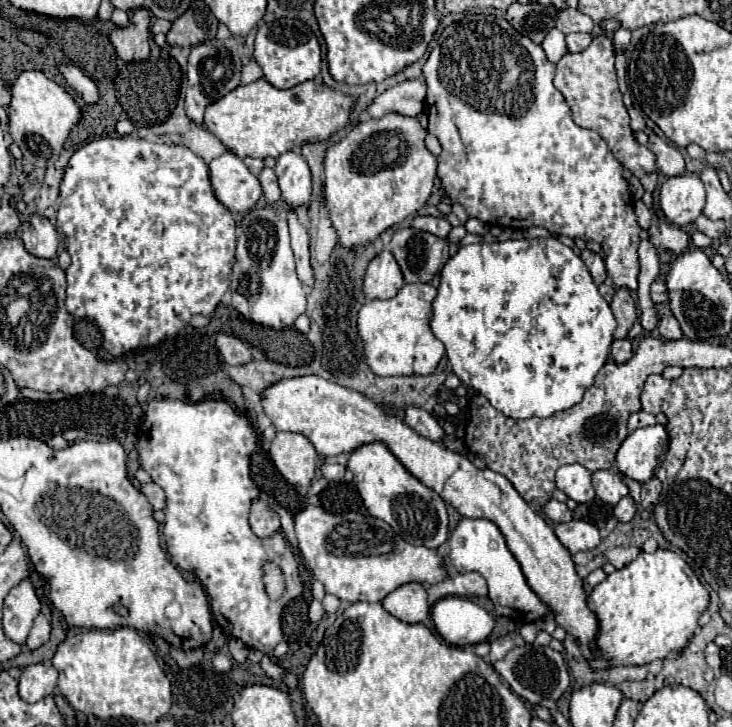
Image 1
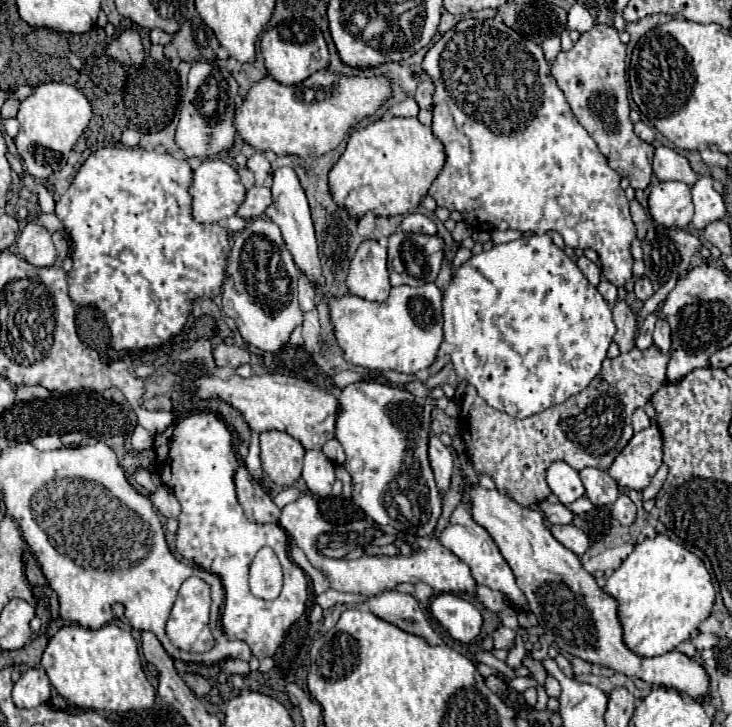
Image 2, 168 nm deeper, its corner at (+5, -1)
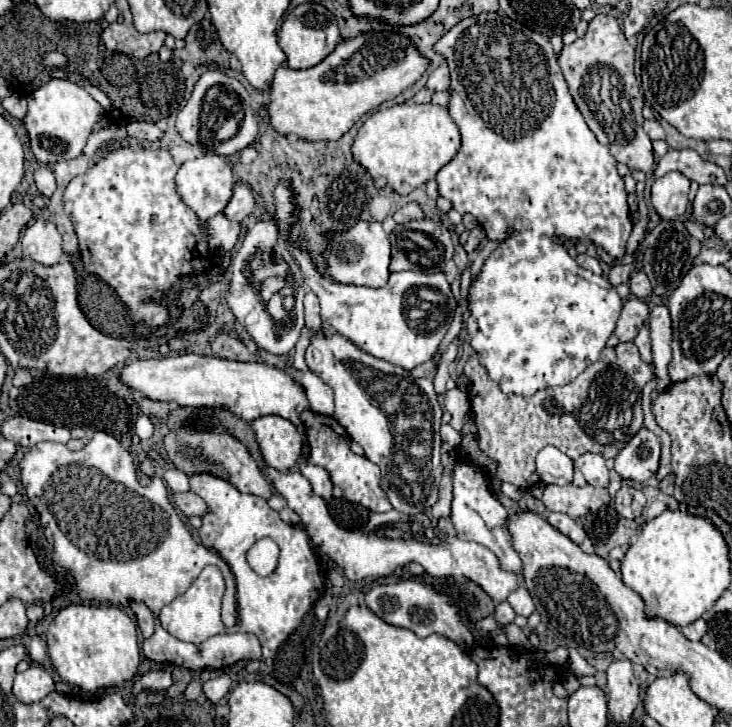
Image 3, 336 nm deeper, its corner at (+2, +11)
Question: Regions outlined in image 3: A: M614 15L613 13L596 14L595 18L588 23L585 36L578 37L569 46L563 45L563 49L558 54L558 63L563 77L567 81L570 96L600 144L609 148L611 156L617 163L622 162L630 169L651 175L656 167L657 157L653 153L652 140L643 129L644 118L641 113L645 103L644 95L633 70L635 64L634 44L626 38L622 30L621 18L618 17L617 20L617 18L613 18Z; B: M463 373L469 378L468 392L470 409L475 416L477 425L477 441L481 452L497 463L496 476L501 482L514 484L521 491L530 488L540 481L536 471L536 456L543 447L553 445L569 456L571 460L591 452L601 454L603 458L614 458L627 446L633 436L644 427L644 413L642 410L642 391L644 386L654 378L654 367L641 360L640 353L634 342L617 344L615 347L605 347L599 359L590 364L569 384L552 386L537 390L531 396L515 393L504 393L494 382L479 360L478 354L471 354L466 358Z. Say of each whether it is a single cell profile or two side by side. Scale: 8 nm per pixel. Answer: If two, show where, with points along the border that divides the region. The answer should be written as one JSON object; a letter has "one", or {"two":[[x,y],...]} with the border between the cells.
{"A":"one","B":"one"}

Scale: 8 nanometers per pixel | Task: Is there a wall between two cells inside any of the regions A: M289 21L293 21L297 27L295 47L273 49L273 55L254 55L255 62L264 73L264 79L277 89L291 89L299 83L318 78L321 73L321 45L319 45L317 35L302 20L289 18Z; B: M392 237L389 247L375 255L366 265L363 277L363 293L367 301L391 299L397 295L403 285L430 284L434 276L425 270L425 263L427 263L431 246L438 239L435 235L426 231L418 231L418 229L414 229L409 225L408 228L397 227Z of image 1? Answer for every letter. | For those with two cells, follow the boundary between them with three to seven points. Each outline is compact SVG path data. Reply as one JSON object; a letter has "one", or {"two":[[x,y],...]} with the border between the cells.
{"A":"one","B":{"two":[[389,247],[398,266],[405,284]]}}

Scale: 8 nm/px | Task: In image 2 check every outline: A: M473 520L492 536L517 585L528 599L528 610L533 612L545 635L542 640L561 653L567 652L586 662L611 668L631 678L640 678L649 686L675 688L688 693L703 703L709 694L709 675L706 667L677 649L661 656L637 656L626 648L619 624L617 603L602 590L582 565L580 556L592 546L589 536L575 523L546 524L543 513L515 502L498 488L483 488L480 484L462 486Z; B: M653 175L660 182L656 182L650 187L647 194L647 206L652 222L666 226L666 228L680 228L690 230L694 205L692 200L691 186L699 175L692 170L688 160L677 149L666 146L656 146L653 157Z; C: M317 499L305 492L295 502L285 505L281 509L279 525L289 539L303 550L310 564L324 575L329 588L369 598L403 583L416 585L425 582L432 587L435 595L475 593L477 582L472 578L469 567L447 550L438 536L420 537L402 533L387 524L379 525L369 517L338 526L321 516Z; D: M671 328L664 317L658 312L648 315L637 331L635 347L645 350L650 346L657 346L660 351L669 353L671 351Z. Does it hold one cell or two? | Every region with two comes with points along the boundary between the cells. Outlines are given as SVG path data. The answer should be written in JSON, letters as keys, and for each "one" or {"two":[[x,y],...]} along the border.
{"A":{"two":[[548,525],[549,531],[565,547],[579,556]]},"B":{"two":[[660,181],[678,180],[690,186]]},"C":"one","D":{"two":[[658,314],[652,332],[653,344]]}}

